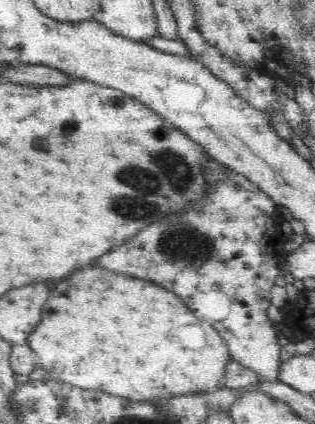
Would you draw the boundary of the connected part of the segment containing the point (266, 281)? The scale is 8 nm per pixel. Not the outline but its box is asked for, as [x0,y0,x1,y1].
[96,159,284,382]

